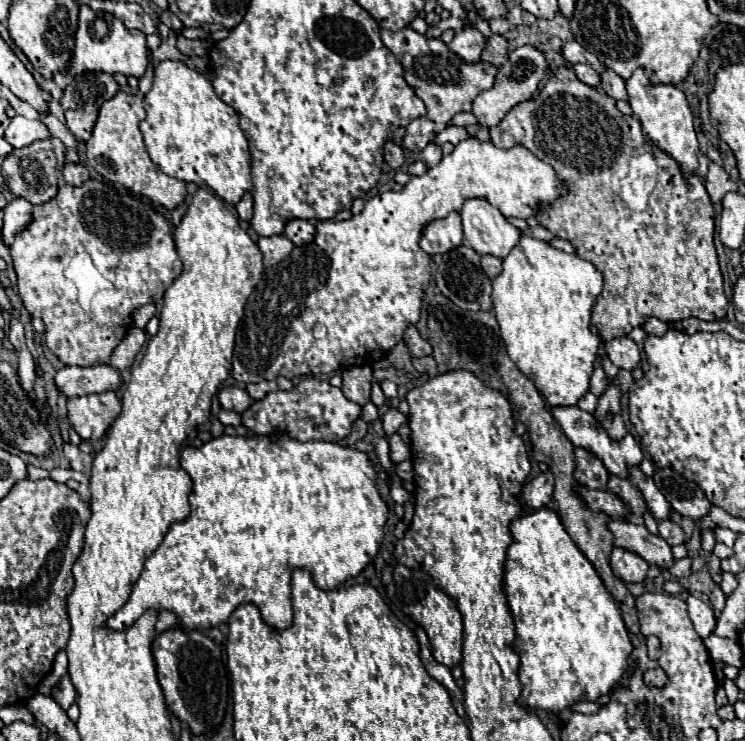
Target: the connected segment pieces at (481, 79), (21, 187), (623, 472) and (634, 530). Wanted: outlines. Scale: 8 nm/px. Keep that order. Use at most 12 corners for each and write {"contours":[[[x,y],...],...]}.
{"contours":[[[411,27],[383,29],[405,81],[427,107],[405,127],[419,153],[471,111],[497,75],[487,61],[465,63],[439,37]],[[43,139],[9,153],[9,191],[33,205],[57,195],[65,145]],[[553,407],[575,447],[599,457],[611,475],[627,479],[643,451],[627,433],[613,441],[591,413]],[[613,519],[615,547],[637,553],[649,565],[675,563],[667,541],[645,525]]]}

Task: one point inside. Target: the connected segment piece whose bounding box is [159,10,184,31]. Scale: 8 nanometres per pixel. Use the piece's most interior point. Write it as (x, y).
(167, 17)

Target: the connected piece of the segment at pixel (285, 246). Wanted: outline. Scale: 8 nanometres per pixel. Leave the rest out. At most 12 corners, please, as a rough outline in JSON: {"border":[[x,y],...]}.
{"border":[[285,235],[259,237],[265,267],[289,257],[293,243]]}

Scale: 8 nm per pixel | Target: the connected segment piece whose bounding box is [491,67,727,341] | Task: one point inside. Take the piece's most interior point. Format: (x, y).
(653, 243)

